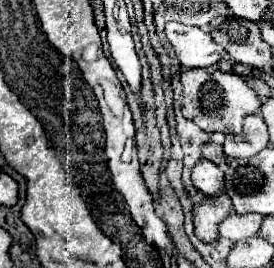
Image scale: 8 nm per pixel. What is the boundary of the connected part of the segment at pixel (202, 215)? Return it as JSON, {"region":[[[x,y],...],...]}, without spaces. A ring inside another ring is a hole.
{"region":[[[220,194],[214,198],[206,198],[194,208],[194,232],[202,242],[216,242],[218,240],[218,226],[224,216],[232,214],[232,200],[228,194]]]}

